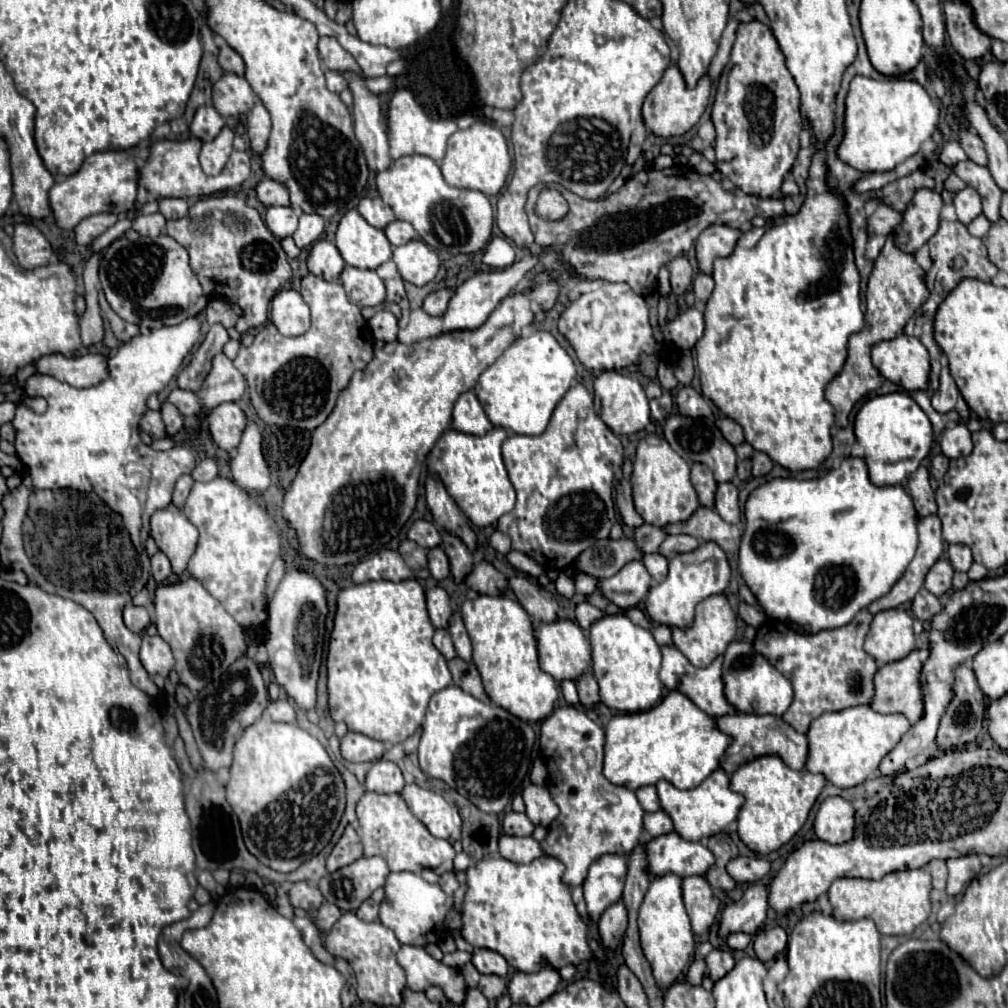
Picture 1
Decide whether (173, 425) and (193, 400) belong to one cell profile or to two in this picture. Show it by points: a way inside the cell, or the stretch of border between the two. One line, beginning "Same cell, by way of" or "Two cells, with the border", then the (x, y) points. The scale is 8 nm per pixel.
Two cells, with the border (163, 401), (172, 403), (179, 410), (179, 413), (184, 418)

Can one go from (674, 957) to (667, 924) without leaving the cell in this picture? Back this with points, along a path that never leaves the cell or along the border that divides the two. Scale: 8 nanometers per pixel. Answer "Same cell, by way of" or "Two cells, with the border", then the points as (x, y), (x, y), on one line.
Same cell, by way of (671, 942)

